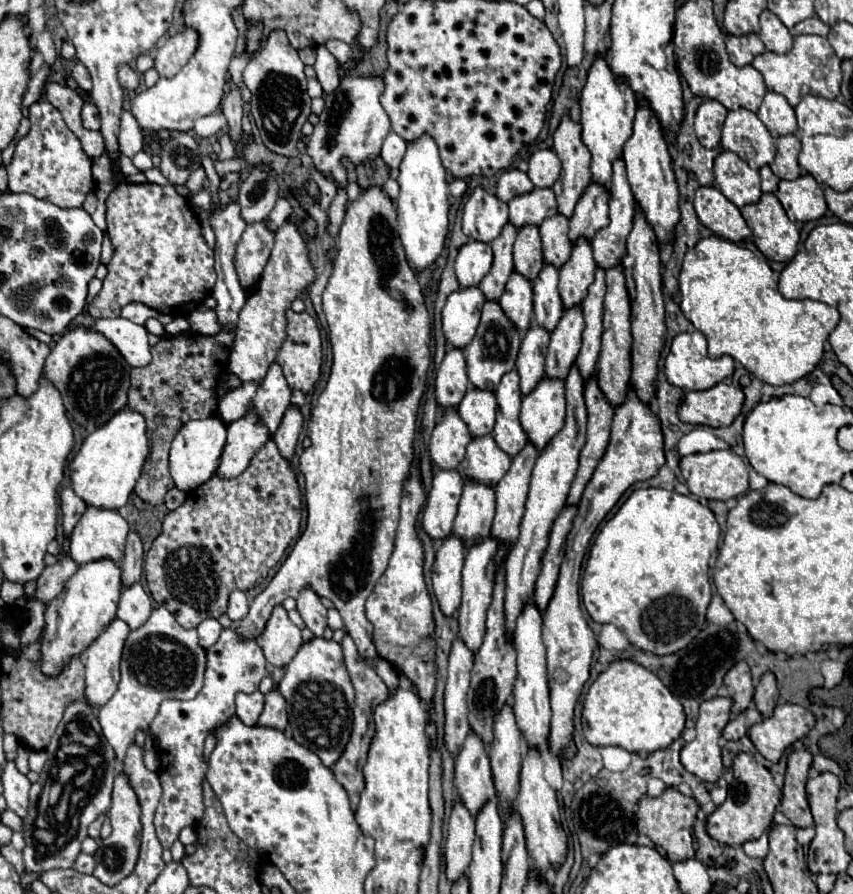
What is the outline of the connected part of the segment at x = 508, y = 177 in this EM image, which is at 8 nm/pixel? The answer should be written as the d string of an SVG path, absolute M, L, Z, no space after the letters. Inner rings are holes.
M516 168L504 170L498 184L496 184L496 196L502 198L504 202L510 202L510 198L514 198L518 194L526 194L530 190L534 190L534 184L526 176L526 172L516 170Z

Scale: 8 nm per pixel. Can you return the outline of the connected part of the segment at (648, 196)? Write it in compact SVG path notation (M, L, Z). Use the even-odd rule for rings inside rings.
M640 100L636 118L634 118L634 134L628 138L628 142L622 148L622 158L626 162L628 170L628 182L632 186L636 202L646 210L646 218L654 222L654 232L658 234L660 246L670 242L672 230L680 220L680 210L678 210L678 184L672 168L672 156L668 152L668 142L662 134L662 124L650 110L650 106Z

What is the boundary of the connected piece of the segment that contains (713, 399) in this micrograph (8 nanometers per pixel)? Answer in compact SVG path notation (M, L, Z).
M716 384L702 392L686 392L678 408L678 416L688 424L704 424L712 428L730 426L740 414L744 392L732 384Z

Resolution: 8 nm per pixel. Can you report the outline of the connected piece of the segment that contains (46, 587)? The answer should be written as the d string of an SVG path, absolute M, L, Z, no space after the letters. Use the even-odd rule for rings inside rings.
M70 556L64 560L58 560L54 566L46 566L38 578L38 588L34 598L42 602L50 602L62 592L64 584L68 582L70 576L74 576L76 570L78 570L78 564Z

